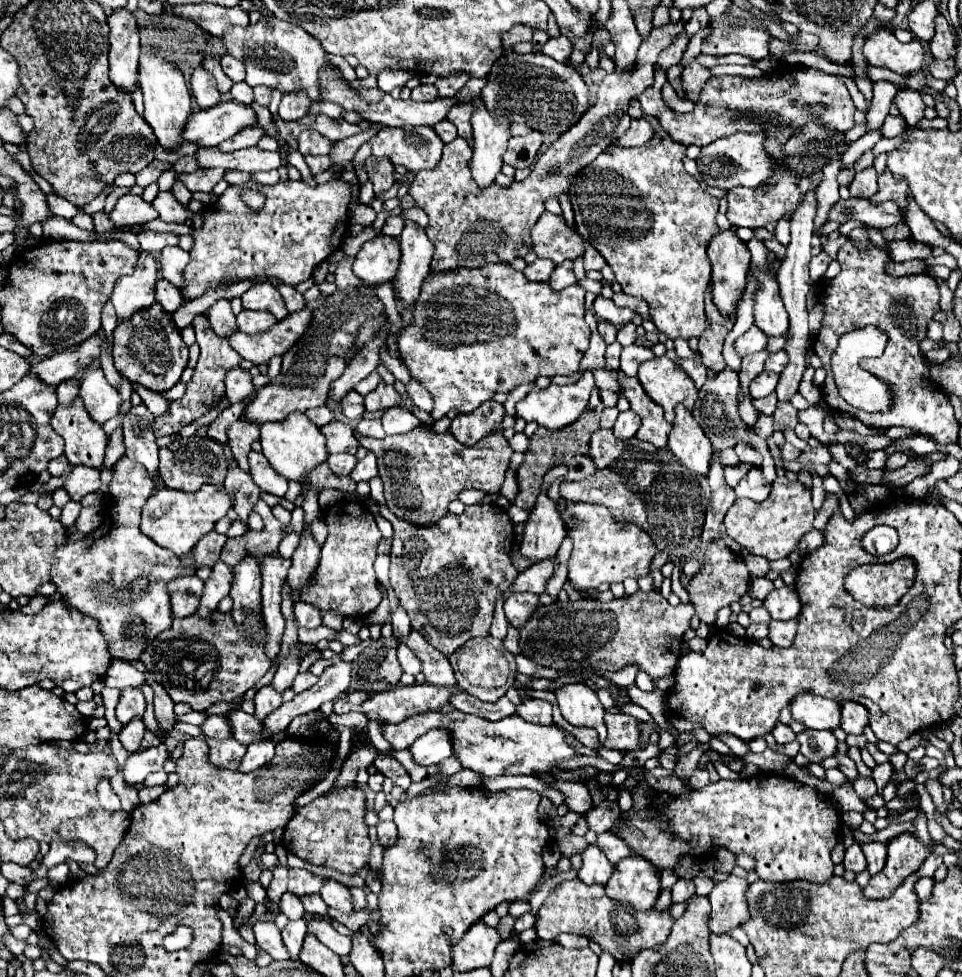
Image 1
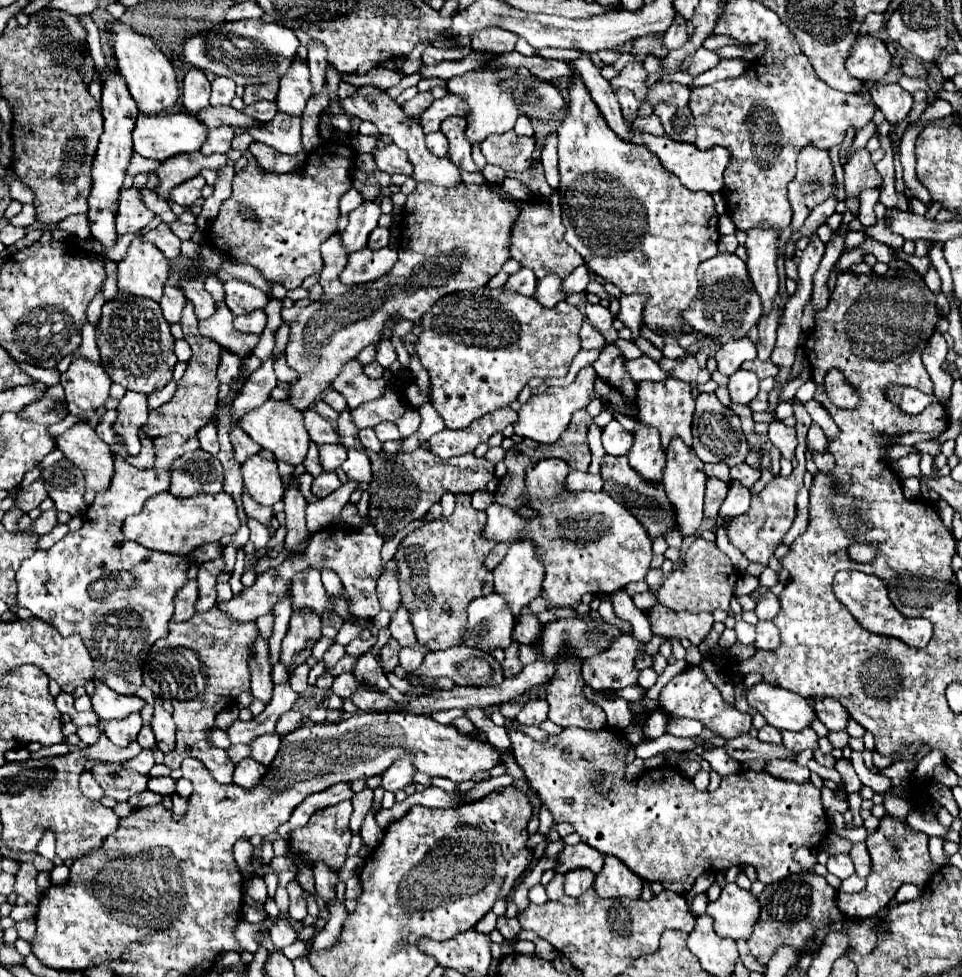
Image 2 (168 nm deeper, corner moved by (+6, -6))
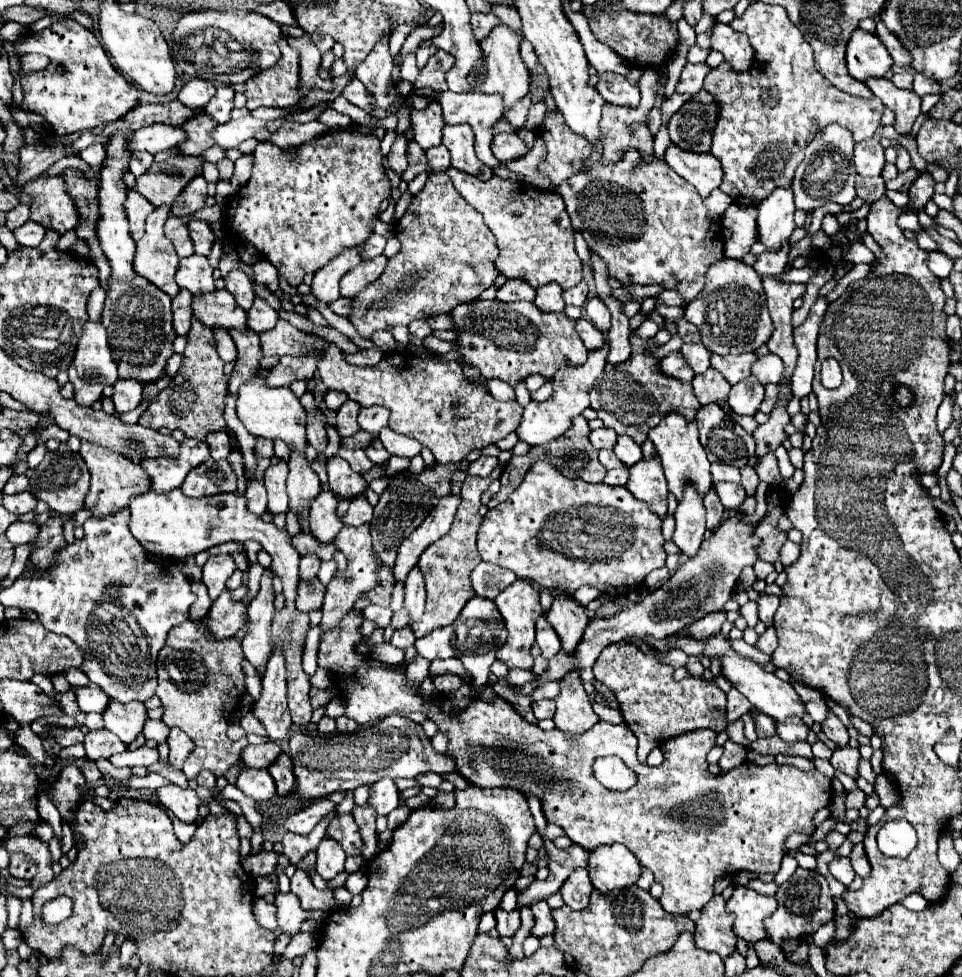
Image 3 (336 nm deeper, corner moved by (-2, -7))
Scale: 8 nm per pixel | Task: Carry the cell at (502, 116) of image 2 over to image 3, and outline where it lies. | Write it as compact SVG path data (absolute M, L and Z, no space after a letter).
M502 23L496 25L490 35L486 39L480 41L480 47L486 55L486 77L482 83L476 85L476 93L500 93L504 97L504 105L506 109L510 109L512 105L516 105L530 89L528 83L528 69L520 57L520 37L516 35L516 31L512 31L510 27L504 27Z

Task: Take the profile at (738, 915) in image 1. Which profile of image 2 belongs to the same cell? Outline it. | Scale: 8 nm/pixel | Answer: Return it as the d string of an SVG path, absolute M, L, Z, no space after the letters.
M726 884L716 902L708 902L708 916L714 918L714 930L724 938L748 938L758 920L760 908L756 896L738 884Z

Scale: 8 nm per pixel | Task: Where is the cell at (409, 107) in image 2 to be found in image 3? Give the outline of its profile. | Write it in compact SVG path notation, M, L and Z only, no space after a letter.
M432 101L422 111L412 109L410 121L414 127L414 139L416 139L416 143L420 143L422 149L430 149L430 147L436 147L442 143L442 127L446 123L442 117L442 107L436 101Z

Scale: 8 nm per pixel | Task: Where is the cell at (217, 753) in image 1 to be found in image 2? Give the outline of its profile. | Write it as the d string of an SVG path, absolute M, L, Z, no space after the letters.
M234 744L228 748L228 756L234 764L238 764L242 758L248 758L250 756L250 748L244 746L244 744Z

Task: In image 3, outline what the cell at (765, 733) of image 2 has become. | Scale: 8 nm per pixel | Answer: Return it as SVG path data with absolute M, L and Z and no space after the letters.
M750 711L754 727L756 727L756 735L758 737L770 737L776 735L776 727L774 727L774 719L764 715L762 711Z

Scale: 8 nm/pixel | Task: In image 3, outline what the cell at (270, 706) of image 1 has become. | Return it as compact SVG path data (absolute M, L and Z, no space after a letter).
M272 567L264 569L262 579L260 579L260 591L250 603L248 615L250 615L250 631L246 639L242 641L242 651L244 657L254 665L256 671L264 673L264 667L268 663L268 657L272 655L270 651L270 623L274 617L274 589L272 589L272 579L274 579Z

